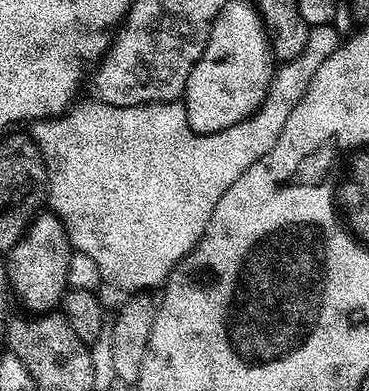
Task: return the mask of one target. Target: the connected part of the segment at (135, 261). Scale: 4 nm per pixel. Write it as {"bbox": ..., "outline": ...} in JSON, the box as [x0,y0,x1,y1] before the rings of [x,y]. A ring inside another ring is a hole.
{"bbox":[28,23,340,293],"outline":[[[325,23],[319,27],[310,27],[306,32],[306,40],[304,41],[304,47],[300,49],[300,53],[296,53],[296,57],[285,60],[275,70],[274,79],[270,82],[270,88],[266,94],[266,100],[259,105],[258,110],[244,121],[216,133],[196,134],[188,125],[186,104],[182,101],[141,103],[138,107],[117,107],[101,101],[93,101],[94,103],[75,102],[69,109],[55,114],[53,117],[39,118],[33,124],[35,127],[29,128],[28,134],[34,140],[34,146],[42,164],[46,166],[49,210],[57,215],[58,220],[61,221],[71,244],[77,250],[88,253],[92,257],[92,261],[96,261],[96,265],[100,265],[100,273],[107,284],[115,283],[118,287],[127,287],[127,292],[130,293],[137,289],[161,288],[179,260],[191,251],[206,234],[206,226],[210,223],[212,209],[216,205],[216,201],[220,201],[220,197],[230,188],[232,181],[236,181],[236,177],[240,177],[240,173],[244,173],[244,169],[248,169],[253,163],[260,161],[260,157],[264,157],[264,153],[268,153],[272,149],[272,145],[276,145],[280,133],[284,129],[284,121],[288,121],[288,117],[292,117],[292,109],[296,107],[300,97],[304,97],[308,85],[312,85],[312,77],[316,77],[316,69],[320,69],[320,65],[324,65],[324,61],[337,49],[339,42],[340,32],[334,25]]]}

